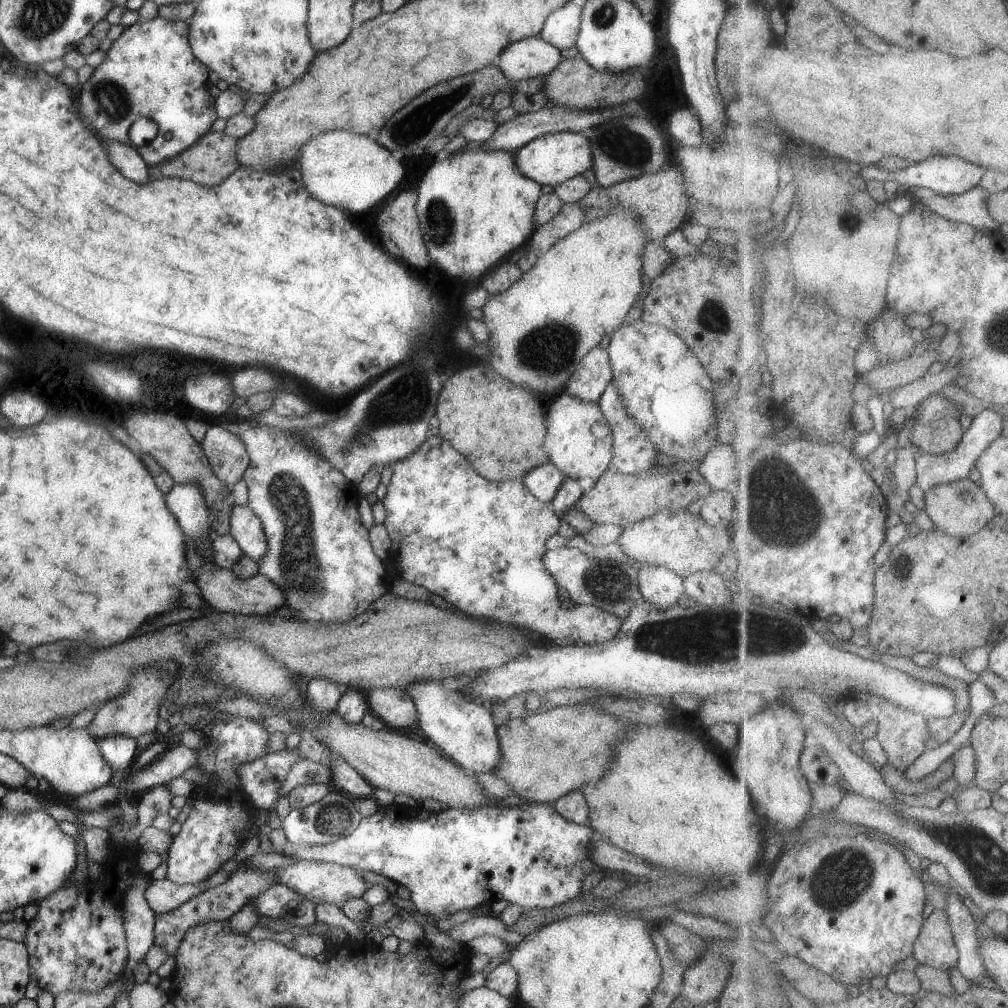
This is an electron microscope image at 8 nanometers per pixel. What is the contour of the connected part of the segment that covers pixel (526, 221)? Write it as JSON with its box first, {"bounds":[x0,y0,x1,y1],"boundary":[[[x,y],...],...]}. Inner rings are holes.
{"bounds":[416,145,542,284],"boundary":[[[468,145],[465,149],[449,154],[442,161],[435,161],[426,169],[416,184],[416,192],[417,215],[433,270],[469,280],[472,284],[527,244],[536,229],[533,216],[542,187],[521,173],[513,151],[493,151],[480,145]]]}

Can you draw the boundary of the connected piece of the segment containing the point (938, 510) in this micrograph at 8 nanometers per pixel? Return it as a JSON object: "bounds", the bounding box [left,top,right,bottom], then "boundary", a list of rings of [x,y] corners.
{"bounds":[924,478,1000,536],"boundary":[[[969,478],[933,486],[929,491],[925,491],[924,511],[940,531],[952,536],[976,534],[1000,514],[984,484]]]}

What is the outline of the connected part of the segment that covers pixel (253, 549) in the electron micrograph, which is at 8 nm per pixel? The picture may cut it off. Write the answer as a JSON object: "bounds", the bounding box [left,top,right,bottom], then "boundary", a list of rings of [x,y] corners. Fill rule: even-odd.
{"bounds":[229,504,268,563],"boundary":[[[234,504],[229,523],[229,535],[240,545],[243,554],[259,563],[268,550],[260,518],[248,505]]]}

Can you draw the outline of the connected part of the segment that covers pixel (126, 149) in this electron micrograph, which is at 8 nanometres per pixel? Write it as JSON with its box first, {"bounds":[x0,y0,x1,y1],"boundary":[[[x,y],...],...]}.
{"bounds":[110,141,149,182],"boundary":[[[118,141],[110,143],[110,162],[130,180],[134,182],[148,182],[149,166],[140,156],[137,147]]]}

